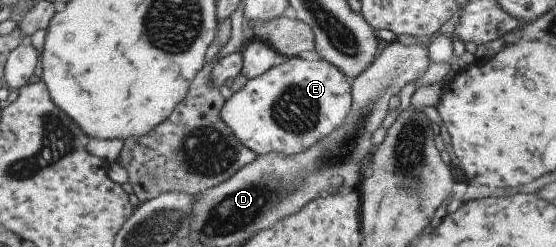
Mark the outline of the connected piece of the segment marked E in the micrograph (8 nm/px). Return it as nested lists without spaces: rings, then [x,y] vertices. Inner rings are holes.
[[[292,57],[265,74],[250,79],[244,88],[234,92],[221,110],[221,120],[244,147],[250,148],[258,156],[271,153],[294,155],[330,137],[347,120],[352,110],[352,81],[344,72],[325,59],[310,62],[304,58]]]

